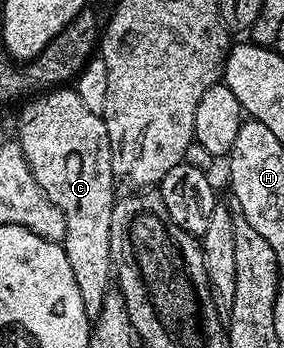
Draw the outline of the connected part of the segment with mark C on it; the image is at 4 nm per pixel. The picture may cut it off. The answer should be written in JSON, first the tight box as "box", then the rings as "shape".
{"box":[17,88,117,320],"shape":[[[51,88],[24,102],[27,103],[19,114],[17,141],[33,172],[33,180],[37,180],[45,196],[65,216],[67,234],[61,245],[65,256],[69,256],[69,268],[73,268],[73,280],[77,280],[77,289],[81,291],[87,317],[93,320],[101,312],[101,304],[113,282],[109,232],[113,208],[117,201],[117,179],[111,163],[109,132],[102,117],[89,112],[89,108],[85,108],[81,96],[77,96],[73,88]]]}

